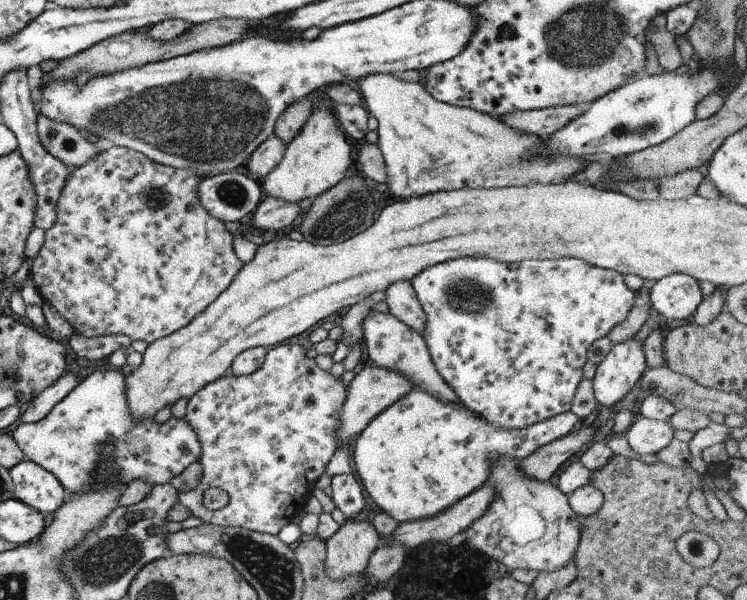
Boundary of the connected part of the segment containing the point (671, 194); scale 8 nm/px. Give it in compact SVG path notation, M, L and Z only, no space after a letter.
M686 170L676 176L664 176L658 181L660 197L671 201L690 198L696 194L702 180L704 176L698 170Z

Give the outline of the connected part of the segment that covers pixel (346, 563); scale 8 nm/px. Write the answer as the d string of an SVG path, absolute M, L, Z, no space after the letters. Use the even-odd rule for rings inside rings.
M346 520L325 542L326 574L332 580L363 574L379 544L379 534L368 520Z

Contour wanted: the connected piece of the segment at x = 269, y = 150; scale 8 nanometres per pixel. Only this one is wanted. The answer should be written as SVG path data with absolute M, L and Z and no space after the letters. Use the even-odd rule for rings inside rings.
M270 135L253 153L244 166L251 176L265 178L272 172L284 156L287 145L276 136Z

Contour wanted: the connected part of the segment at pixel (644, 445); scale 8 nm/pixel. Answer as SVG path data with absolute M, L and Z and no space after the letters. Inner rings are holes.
M642 417L629 426L625 437L636 454L657 454L672 442L674 431L669 422Z

